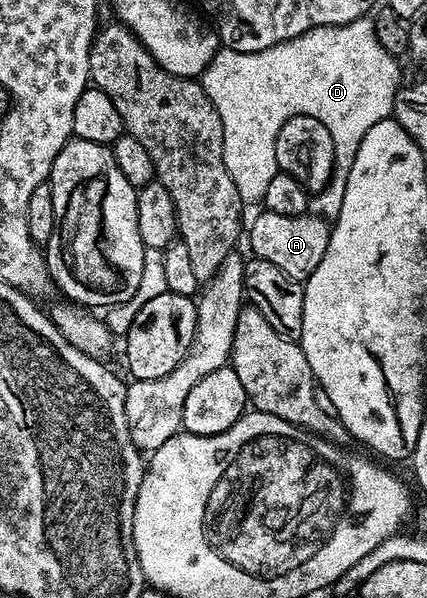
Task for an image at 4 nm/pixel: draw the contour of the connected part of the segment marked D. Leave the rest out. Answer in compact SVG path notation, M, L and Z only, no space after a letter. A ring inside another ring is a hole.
M360 16L354 22L338 26L311 28L306 30L306 34L257 52L239 52L221 46L214 54L214 58L210 58L206 70L198 79L206 90L214 110L218 110L218 118L222 118L226 170L235 173L236 168L252 168L256 160L248 156L248 152L273 147L272 104L280 104L281 121L295 116L318 118L318 122L322 122L322 126L330 130L330 138L334 138L334 166L326 187L309 197L307 213L320 220L334 222L342 208L342 194L346 194L346 178L350 174L350 166L354 166L354 154L358 154L362 138L366 138L370 126L392 116L392 103L402 87L400 63L397 57L385 50L382 42L378 42L375 19L368 16Z

